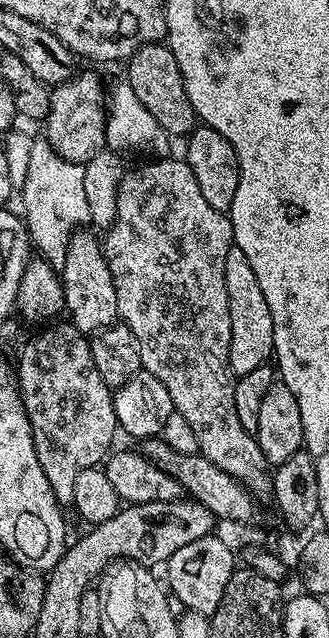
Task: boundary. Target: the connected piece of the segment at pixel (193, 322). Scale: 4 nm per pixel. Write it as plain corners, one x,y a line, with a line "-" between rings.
173,158
142,162
142,167
126,170
121,176
117,219
103,235
105,260
111,269
111,281
115,281
117,313
120,322
135,333
142,368
167,385
173,409
195,429
200,455
207,457
211,465
219,465
223,473
231,473
253,496
269,497
273,494
273,471
267,457
263,457
263,449
259,449
256,434
243,429
239,413
235,413
237,379
229,368
231,309
223,265
227,265
227,253
235,246
233,226
226,212
214,209
203,198
199,181
195,181
195,173
184,158

